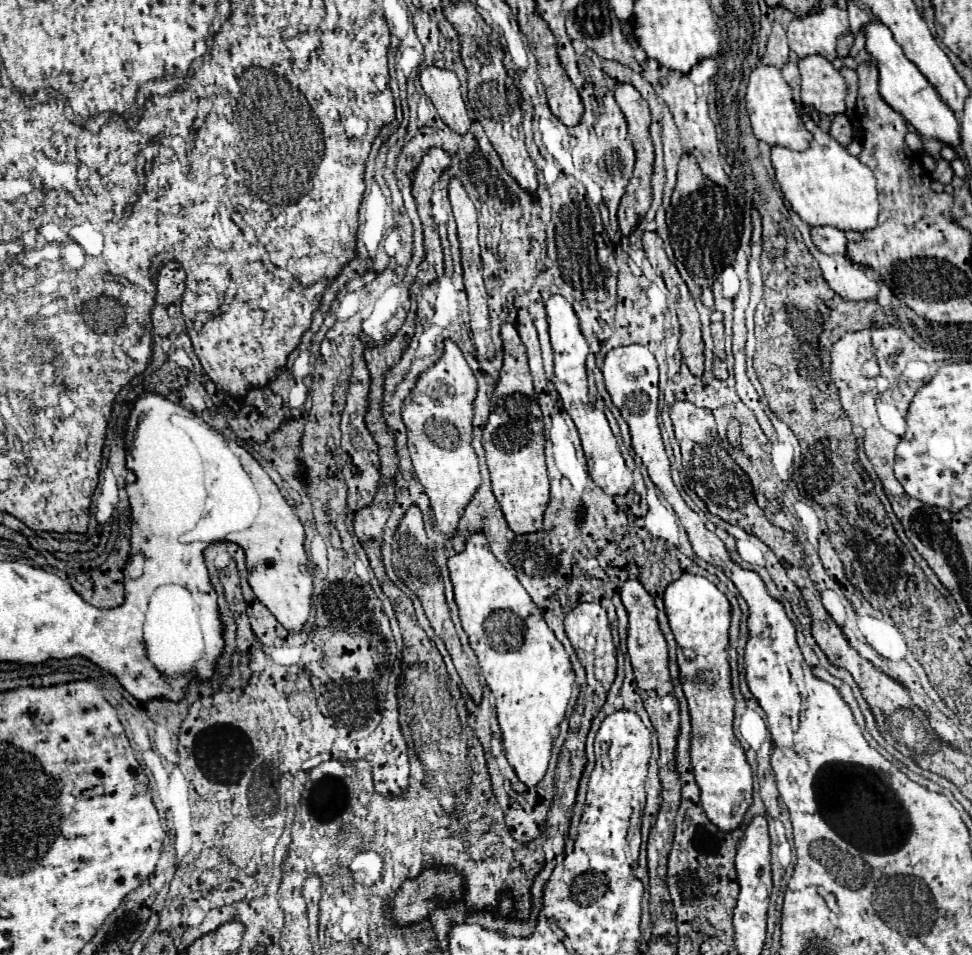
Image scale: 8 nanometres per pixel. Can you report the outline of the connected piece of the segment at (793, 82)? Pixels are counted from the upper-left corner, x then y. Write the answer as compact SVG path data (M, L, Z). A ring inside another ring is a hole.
M786 64L782 68L782 76L788 82L788 86L792 88L792 100L800 104L800 72L796 64Z

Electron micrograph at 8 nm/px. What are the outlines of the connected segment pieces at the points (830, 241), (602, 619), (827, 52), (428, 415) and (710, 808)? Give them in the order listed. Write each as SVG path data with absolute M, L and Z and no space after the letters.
M814 226L812 228L812 242L824 254L844 254L846 252L846 238L844 232L832 226Z
M578 604L574 610L566 614L566 636L570 638L578 658L582 660L582 666L586 672L594 674L596 684L612 684L616 674L606 674L606 670L616 670L616 648L612 644L612 634L610 634L610 624L606 618L606 610L600 604Z
M826 6L820 12L808 14L804 18L794 18L788 26L788 44L790 50L798 54L798 58L806 58L808 54L820 54L828 62L836 60L836 42L842 34L850 32L848 24L848 15L844 8L840 6Z
M444 340L444 352L442 356L420 374L414 388L410 390L410 398L402 404L402 420L408 430L408 450L410 458L414 462L414 474L424 486L430 506L436 516L436 526L446 536L454 536L456 524L460 520L460 514L464 512L468 500L474 496L476 488L480 486L480 470L478 470L478 458L470 444L472 440L472 402L476 398L476 378L466 364L460 348L452 340Z
M682 574L664 590L664 606L678 644L680 680L692 718L692 774L700 786L706 816L722 832L730 832L740 826L744 812L752 804L752 772L744 750L732 732L734 696L728 666L730 602L704 576Z

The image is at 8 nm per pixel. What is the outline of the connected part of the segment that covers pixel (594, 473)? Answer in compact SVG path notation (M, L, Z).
M554 294L548 302L546 302L546 314L548 314L548 326L550 326L550 340L552 340L552 350L554 350L554 386L562 398L564 410L570 414L570 418L574 420L580 440L582 440L582 448L584 448L584 456L588 462L588 472L592 476L592 480L606 492L612 496L624 496L630 486L632 486L632 470L628 470L628 466L624 464L624 458L618 450L618 442L608 426L608 420L602 412L598 412L590 400L588 400L588 386L586 386L586 356L588 356L588 344L578 328L578 320L576 320L576 312L572 308L572 304L568 304L562 296Z

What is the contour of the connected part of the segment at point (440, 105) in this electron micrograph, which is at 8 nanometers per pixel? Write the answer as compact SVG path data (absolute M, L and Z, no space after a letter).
M428 66L420 72L420 84L426 96L432 100L440 118L454 130L464 134L470 128L470 118L460 94L460 82L454 72Z

